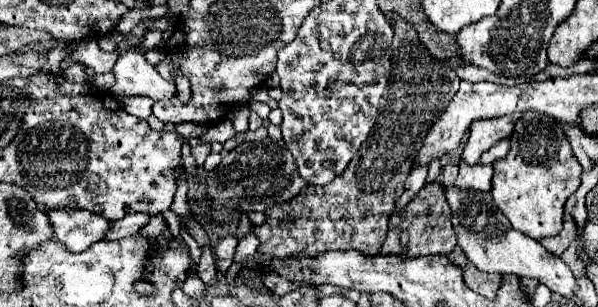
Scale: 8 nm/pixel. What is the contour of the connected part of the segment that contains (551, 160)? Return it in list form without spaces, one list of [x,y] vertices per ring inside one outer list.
[[[524,112],[520,122],[516,122],[514,132],[508,136],[510,152],[506,158],[494,162],[494,178],[492,178],[492,198],[500,212],[510,220],[512,228],[520,230],[522,234],[530,238],[544,238],[544,236],[556,236],[562,230],[562,216],[564,216],[564,202],[570,194],[574,194],[580,186],[580,164],[576,162],[576,156],[572,154],[572,148],[568,146],[568,136],[560,124],[538,112]]]

